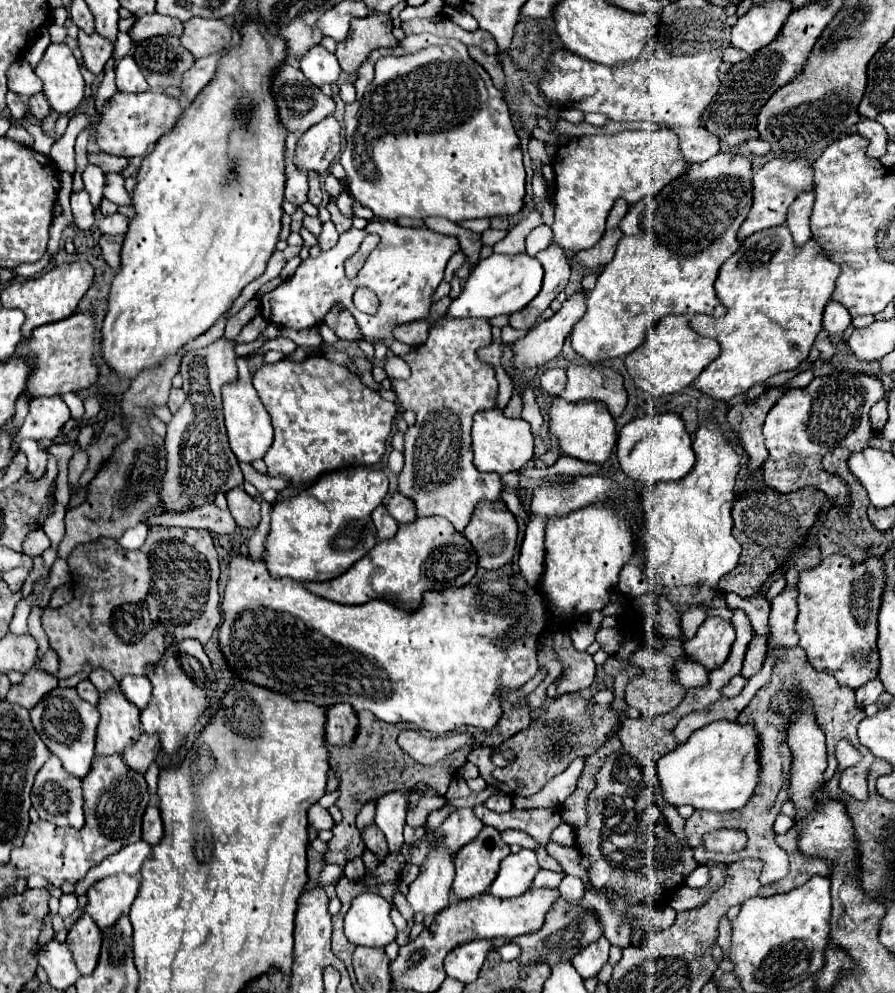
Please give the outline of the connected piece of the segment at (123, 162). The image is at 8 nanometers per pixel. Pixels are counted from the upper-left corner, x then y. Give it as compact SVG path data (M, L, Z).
M91 154L88 156L91 164L99 166L105 174L118 173L126 168L129 160L125 157L114 156L110 154Z

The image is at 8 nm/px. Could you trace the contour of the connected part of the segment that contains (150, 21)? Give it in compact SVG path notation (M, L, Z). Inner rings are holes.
M155 12L155 14L147 14L147 16L137 18L137 22L129 30L129 34L135 42L141 42L141 40L151 38L151 36L159 36L159 34L181 36L183 34L183 22L179 18L163 16L163 14Z

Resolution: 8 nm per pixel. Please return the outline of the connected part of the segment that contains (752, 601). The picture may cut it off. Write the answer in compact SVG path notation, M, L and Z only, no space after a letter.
M727 594L725 602L727 602L727 608L731 608L731 610L743 610L749 616L751 626L755 628L757 634L763 634L763 636L769 634L769 626L767 626L769 604L767 604L765 596L759 594L753 598L741 598L735 594Z

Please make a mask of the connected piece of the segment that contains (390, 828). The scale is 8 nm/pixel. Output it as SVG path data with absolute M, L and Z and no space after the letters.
M389 792L377 800L375 826L385 834L391 852L397 852L403 846L405 814L407 814L407 796L403 792Z

